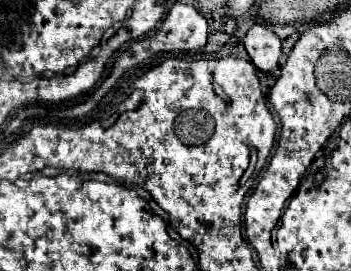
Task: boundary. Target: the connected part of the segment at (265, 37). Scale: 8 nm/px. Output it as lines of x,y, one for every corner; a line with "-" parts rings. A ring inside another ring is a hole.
255,24
245,34
243,44
245,44
245,50
247,50
251,62
261,72
271,72
279,64
279,58
281,58
281,40
269,28
265,28
261,24

